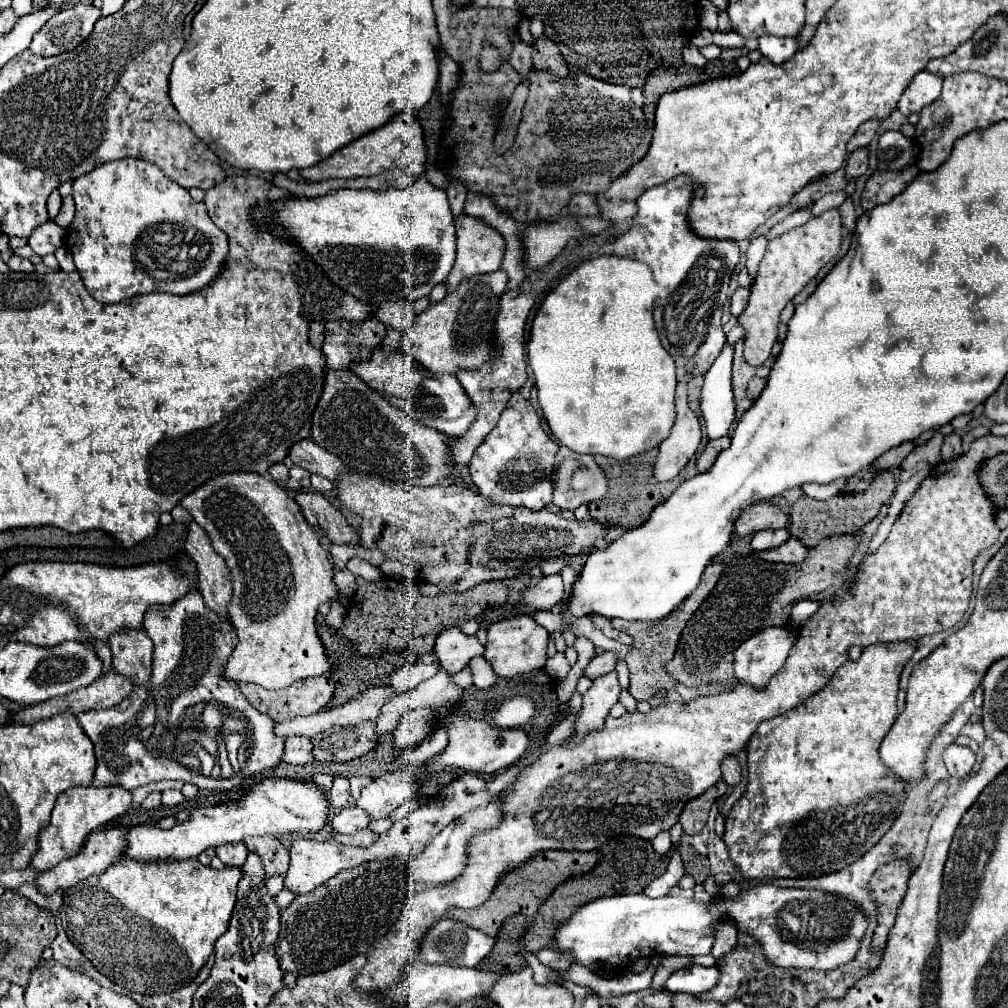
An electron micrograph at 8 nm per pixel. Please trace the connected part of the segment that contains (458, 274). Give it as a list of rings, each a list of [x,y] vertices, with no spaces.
[[[461,214],[455,220],[455,228],[457,228],[457,258],[455,258],[455,264],[449,272],[449,276],[447,276],[447,290],[455,290],[455,286],[463,278],[499,270],[503,254],[505,254],[505,238],[501,236],[501,232],[497,228],[489,226],[487,222],[483,222],[481,218]]]

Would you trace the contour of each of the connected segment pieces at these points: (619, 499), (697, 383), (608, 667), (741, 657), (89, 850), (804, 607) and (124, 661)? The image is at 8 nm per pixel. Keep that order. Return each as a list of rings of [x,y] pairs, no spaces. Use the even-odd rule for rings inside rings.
[[[595,456],[595,462],[601,466],[601,470],[605,472],[607,480],[609,480],[609,492],[605,494],[603,500],[599,502],[591,502],[589,504],[589,512],[591,518],[597,522],[607,524],[609,528],[623,528],[623,530],[631,530],[641,526],[653,506],[657,502],[663,502],[683,480],[671,480],[671,482],[659,482],[653,474],[653,464],[633,464],[633,462],[615,462],[611,458],[605,456]]]
[[[693,378],[693,380],[689,382],[689,404],[693,406],[693,410],[697,410],[697,406],[699,406],[701,386],[703,386],[703,378]]]
[[[603,652],[603,654],[597,654],[591,658],[591,662],[587,664],[587,668],[583,670],[583,676],[589,678],[589,680],[595,680],[595,678],[601,678],[605,674],[609,674],[613,668],[615,668],[615,662],[617,662],[617,656],[613,652]]]
[[[769,628],[745,640],[735,652],[735,676],[739,684],[761,690],[769,678],[785,664],[797,633],[785,628]]]
[[[105,828],[105,830],[95,830],[87,836],[83,848],[75,854],[75,856],[69,856],[65,860],[61,860],[59,864],[51,866],[49,870],[43,870],[37,874],[37,890],[39,894],[43,896],[51,896],[55,892],[65,892],[69,890],[71,886],[75,886],[79,880],[83,878],[89,878],[93,874],[101,874],[107,866],[115,864],[121,856],[121,846],[125,846],[125,828]]]
[[[801,600],[793,606],[793,612],[791,612],[791,622],[795,626],[803,626],[807,622],[807,618],[811,618],[817,610],[819,610],[819,602],[817,600]]]
[[[145,632],[113,634],[109,640],[113,654],[113,670],[125,676],[133,686],[147,688],[153,668],[153,642]]]

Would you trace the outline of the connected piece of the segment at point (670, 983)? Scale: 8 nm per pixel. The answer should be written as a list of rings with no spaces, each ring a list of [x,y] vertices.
[[[689,966],[673,973],[666,981],[665,988],[671,993],[687,993],[697,996],[719,982],[719,970]]]

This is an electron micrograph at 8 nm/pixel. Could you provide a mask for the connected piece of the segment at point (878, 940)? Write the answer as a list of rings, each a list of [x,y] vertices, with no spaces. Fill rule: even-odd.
[[[889,860],[887,864],[881,866],[881,870],[879,868],[875,870],[869,884],[871,884],[871,898],[875,898],[877,902],[879,916],[877,916],[877,928],[871,936],[871,952],[879,952],[885,946],[901,898],[905,896],[907,880],[909,880],[909,868],[899,868],[897,860]],[[899,872],[907,872],[907,876],[899,876]]]

